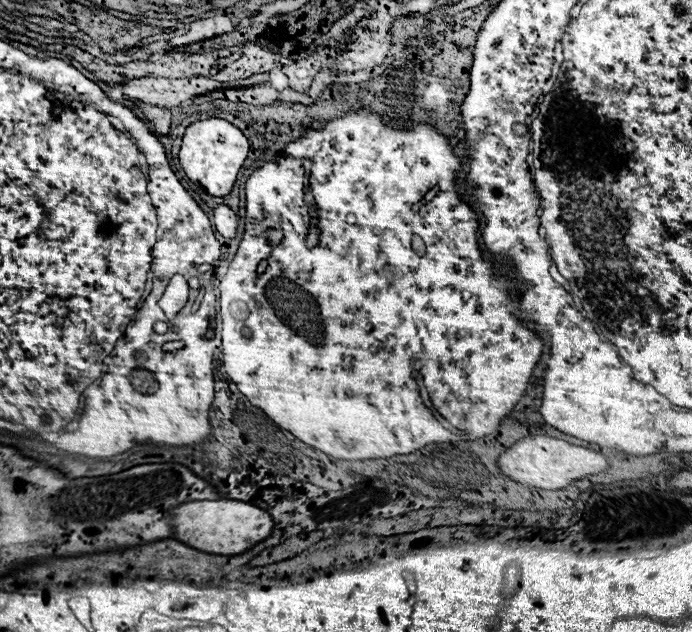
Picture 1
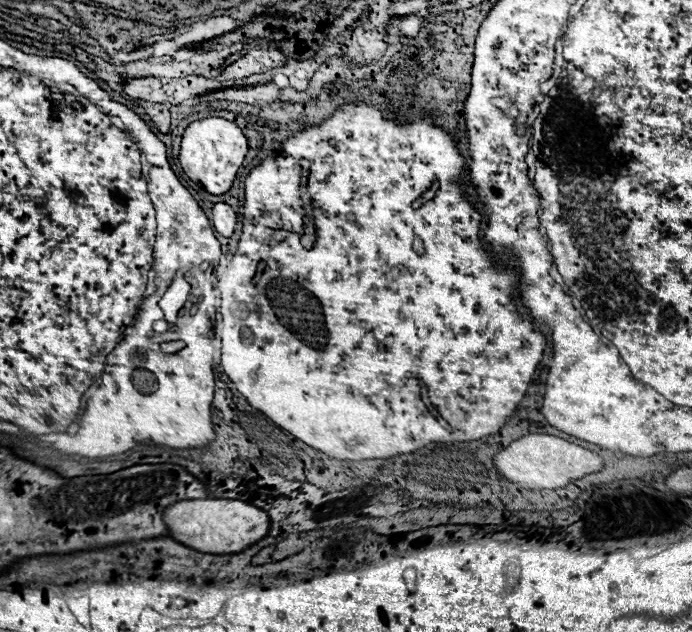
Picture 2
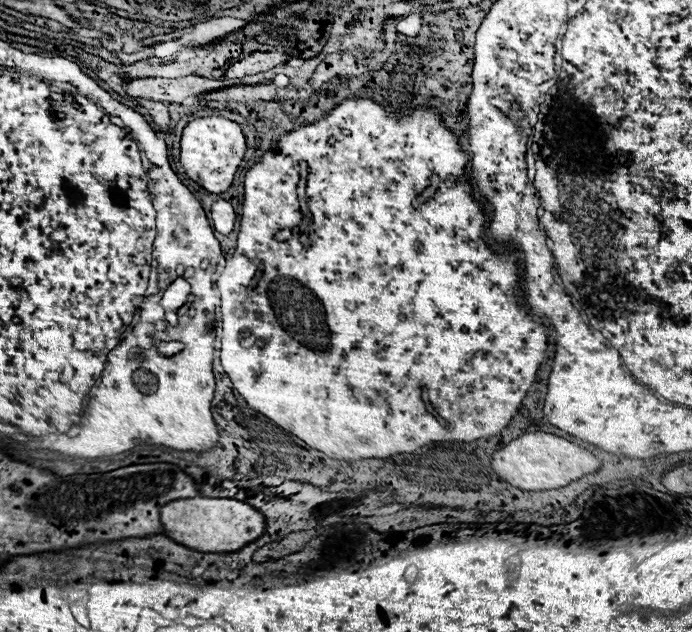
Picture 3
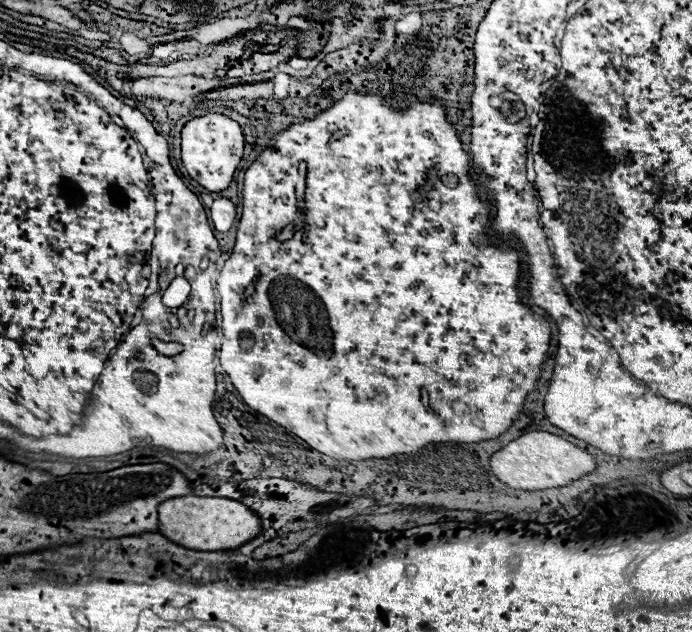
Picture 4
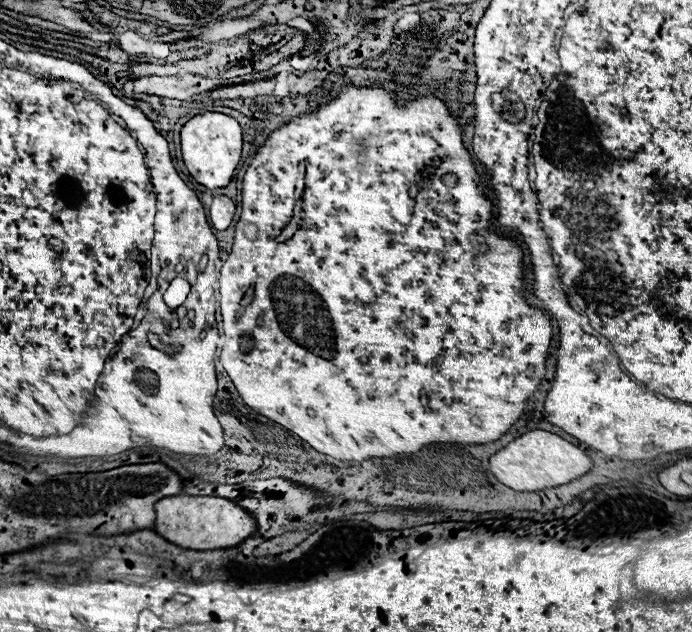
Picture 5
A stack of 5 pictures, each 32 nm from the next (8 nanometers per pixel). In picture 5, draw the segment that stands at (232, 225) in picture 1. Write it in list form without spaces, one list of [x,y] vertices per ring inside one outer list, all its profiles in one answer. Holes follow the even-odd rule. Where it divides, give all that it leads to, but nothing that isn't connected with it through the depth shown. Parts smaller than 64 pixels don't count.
[[[214,196],[212,204],[210,204],[210,220],[214,224],[214,228],[224,230],[230,226],[232,218],[234,218],[234,202],[228,196]]]

